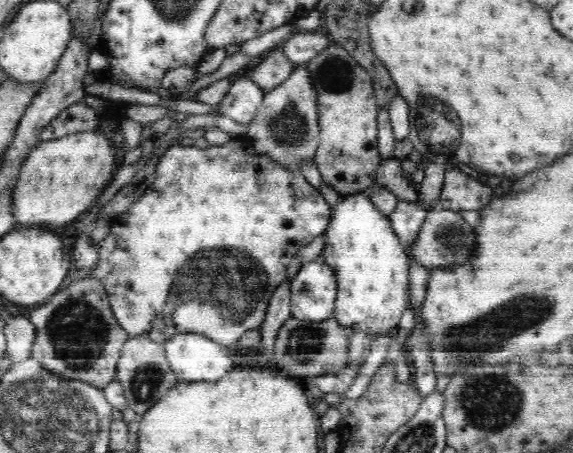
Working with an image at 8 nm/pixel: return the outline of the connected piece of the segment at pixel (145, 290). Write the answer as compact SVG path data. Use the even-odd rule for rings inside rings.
M181 138L169 142L165 149L161 148L159 151L161 157L157 161L156 177L149 189L147 189L147 192L142 197L139 197L139 200L135 201L127 211L111 217L109 234L99 241L96 246L99 253L97 269L90 271L89 278L98 279L104 284L113 315L116 316L117 322L121 324L121 327L130 337L146 335L159 343L171 339L173 335L177 334L177 331L175 331L173 323L163 321L163 318L171 317L173 310L181 301L199 298L203 301L211 302L221 311L221 315L225 317L225 321L221 323L219 337L212 335L210 338L221 345L231 347L244 333L261 327L273 291L277 289L280 282L288 279L288 267L291 261L293 261L293 257L299 253L299 249L309 245L315 237L319 237L319 235L323 235L326 232L332 209L322 197L320 191L305 180L301 171L297 172L291 170L291 168L280 166L274 163L268 156L256 152L252 141L248 138L232 138L221 146L211 146L207 150L199 150L195 146L185 147L185 143L179 143L180 140Z

